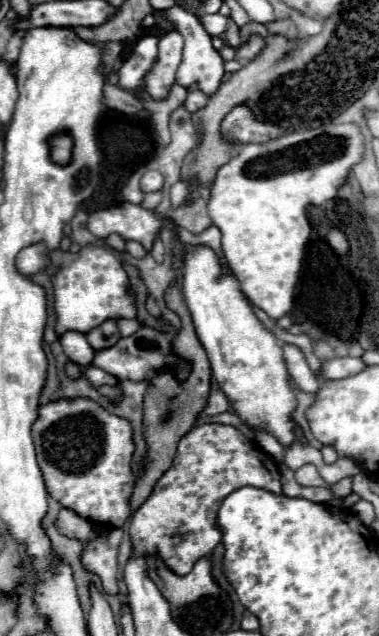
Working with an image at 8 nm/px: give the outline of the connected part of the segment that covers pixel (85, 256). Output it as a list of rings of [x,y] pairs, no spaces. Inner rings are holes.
[[[33,244],[23,248],[17,256],[17,268],[25,276],[33,276],[47,266],[59,266],[55,284],[55,314],[57,314],[57,334],[61,336],[67,330],[87,334],[91,328],[99,326],[109,318],[135,319],[136,300],[128,293],[130,282],[119,260],[101,246],[85,246],[81,252],[45,252],[43,244]]]

